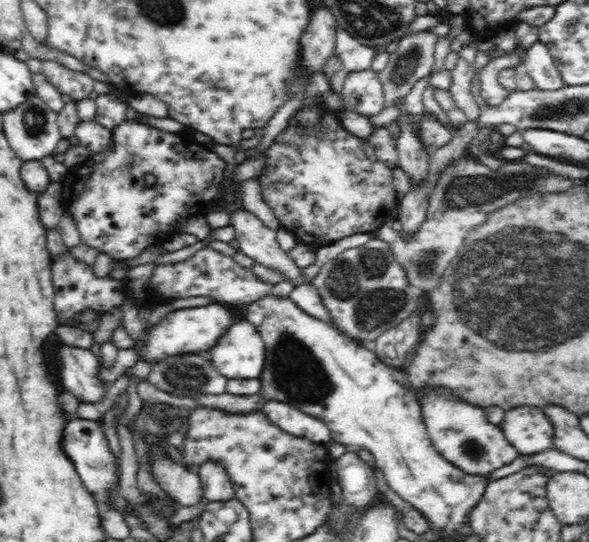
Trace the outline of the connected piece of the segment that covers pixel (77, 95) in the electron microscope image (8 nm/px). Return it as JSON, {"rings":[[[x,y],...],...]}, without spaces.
{"rings":[[[54,60],[43,61],[39,78],[60,95],[70,96],[72,101],[87,99],[93,91],[94,80],[87,73],[66,68]]]}

